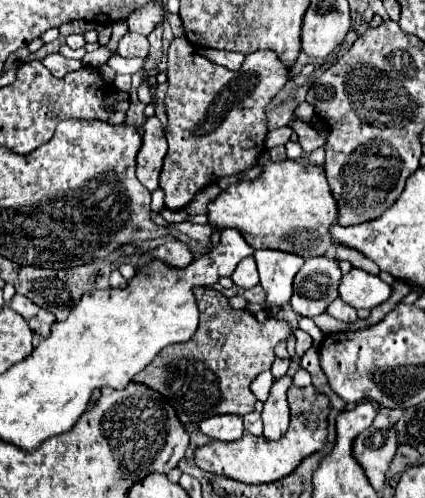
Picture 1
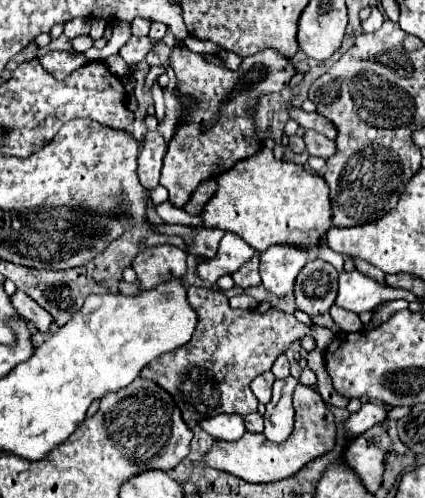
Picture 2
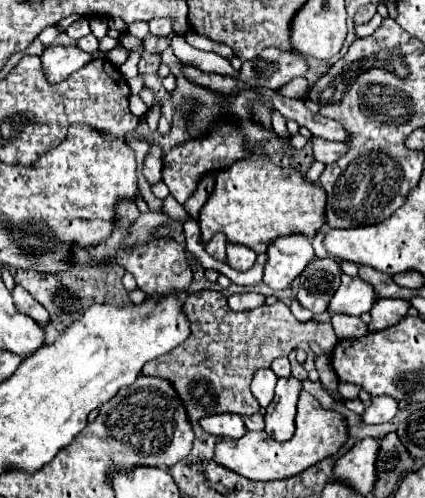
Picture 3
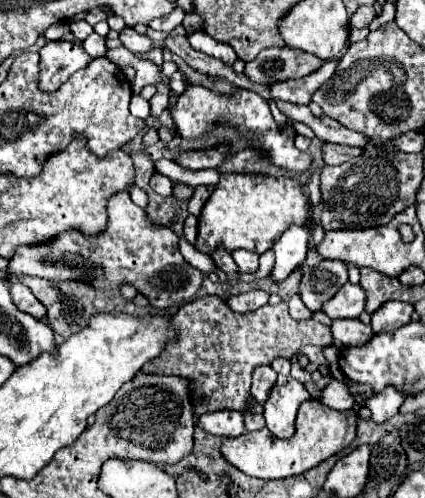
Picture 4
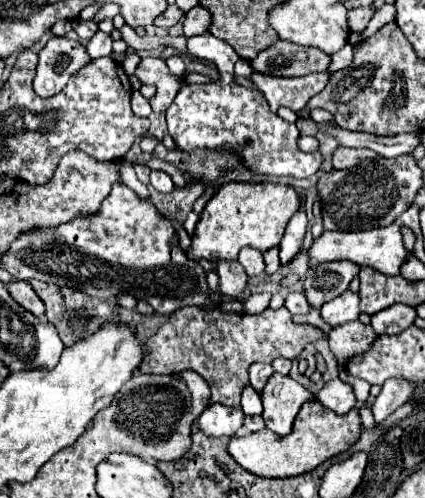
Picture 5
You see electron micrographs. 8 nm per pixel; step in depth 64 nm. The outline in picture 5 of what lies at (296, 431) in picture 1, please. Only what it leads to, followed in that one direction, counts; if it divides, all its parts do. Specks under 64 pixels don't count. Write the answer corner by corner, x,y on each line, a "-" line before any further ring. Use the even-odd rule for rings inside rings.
318,400
306,402
292,426
292,432
288,436
276,436
272,430
264,428
258,432
252,432
244,438
234,436
228,444
230,456
248,472
264,478
288,478
298,476
304,470
312,470
320,466
324,460
338,456
340,452
346,452
362,434
362,418
360,410
352,408
346,414
336,414
330,408
322,406

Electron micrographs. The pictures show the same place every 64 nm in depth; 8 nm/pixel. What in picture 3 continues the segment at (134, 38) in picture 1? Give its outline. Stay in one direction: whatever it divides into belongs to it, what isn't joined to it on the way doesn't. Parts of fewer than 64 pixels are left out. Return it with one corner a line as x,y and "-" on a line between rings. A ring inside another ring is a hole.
134,50
134,52
130,52
130,58
120,66
120,72
122,72
122,76
128,80
128,78
134,78
136,74
138,74
138,60
140,60
140,54
142,54
142,50

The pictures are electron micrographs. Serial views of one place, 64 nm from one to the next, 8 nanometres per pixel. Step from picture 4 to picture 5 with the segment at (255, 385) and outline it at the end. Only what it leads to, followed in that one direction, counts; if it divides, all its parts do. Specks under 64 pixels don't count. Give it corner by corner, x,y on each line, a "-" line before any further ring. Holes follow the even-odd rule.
252,364
250,370
248,370
248,374
250,374
250,386
252,386
256,392
260,392
272,372
274,372
274,370
272,370
270,364

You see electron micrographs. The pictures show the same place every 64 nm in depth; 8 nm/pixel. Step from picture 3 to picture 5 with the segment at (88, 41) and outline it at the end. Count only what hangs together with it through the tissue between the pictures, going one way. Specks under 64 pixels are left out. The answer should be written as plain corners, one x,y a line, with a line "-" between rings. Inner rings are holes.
96,32
92,36
92,40
86,44
86,50
92,58
100,58
100,56
110,56
112,54
112,36
106,32

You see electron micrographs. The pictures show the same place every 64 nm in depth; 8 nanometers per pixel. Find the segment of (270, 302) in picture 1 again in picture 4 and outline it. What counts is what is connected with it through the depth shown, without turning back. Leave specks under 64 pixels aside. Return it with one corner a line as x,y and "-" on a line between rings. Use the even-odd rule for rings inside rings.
292,224
278,240
278,244
272,248
276,254
276,264
272,270
274,280
284,280
288,278
306,258
308,252
308,238
310,232
306,226

